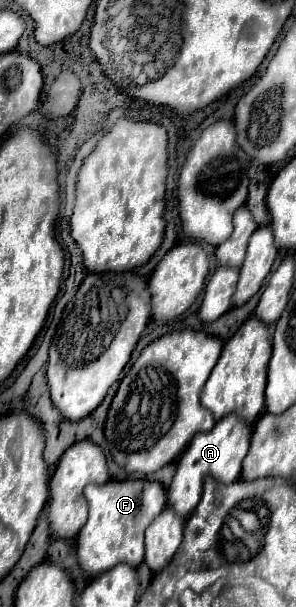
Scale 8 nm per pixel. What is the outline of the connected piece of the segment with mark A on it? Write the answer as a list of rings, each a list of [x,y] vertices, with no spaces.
[[[229,413],[223,419],[219,419],[211,433],[197,433],[177,463],[177,473],[167,493],[171,507],[177,513],[183,513],[183,517],[189,517],[201,499],[201,485],[207,475],[223,481],[225,485],[237,481],[241,475],[241,463],[251,445],[251,435],[253,427],[239,419],[235,413]]]

